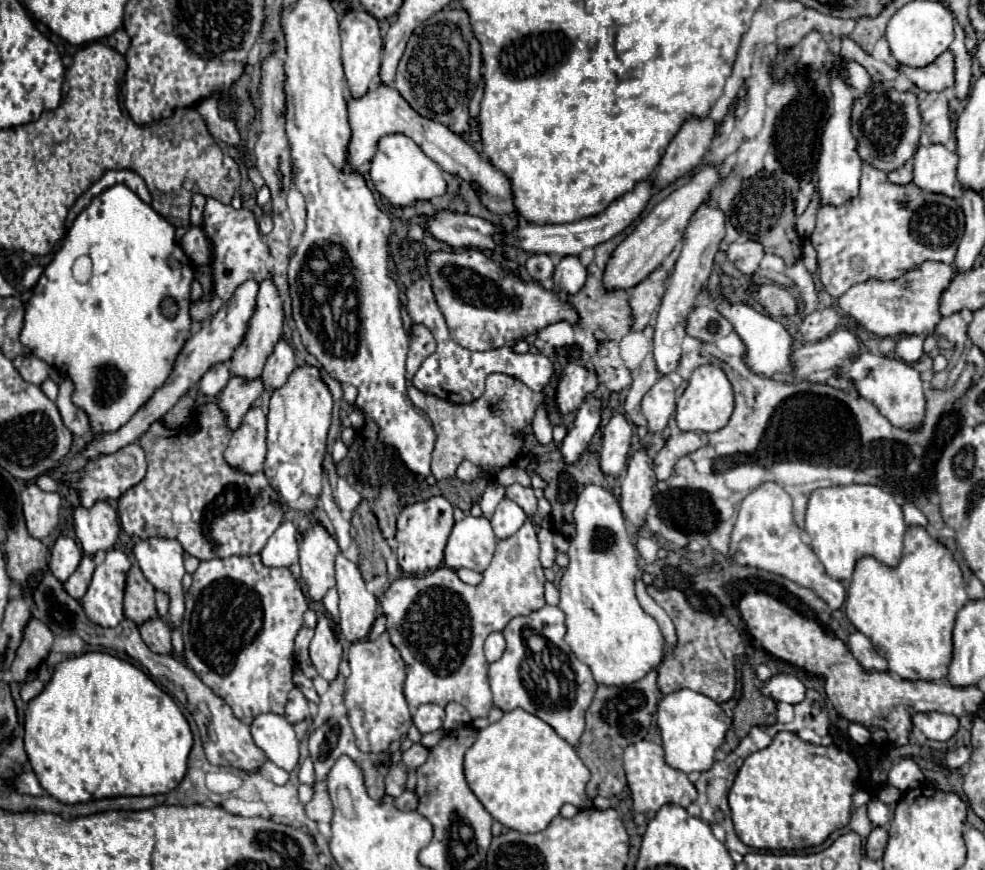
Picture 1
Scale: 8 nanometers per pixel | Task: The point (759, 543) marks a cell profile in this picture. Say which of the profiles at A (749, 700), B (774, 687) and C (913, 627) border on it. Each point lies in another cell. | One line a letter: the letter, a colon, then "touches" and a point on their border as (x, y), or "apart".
A: apart
B: apart
C: touches (845, 596)

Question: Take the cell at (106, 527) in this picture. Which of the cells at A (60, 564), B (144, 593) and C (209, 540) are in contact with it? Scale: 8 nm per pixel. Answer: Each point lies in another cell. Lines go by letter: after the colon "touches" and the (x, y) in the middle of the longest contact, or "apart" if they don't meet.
A: touches (81, 548)
B: apart
C: touches (118, 519)

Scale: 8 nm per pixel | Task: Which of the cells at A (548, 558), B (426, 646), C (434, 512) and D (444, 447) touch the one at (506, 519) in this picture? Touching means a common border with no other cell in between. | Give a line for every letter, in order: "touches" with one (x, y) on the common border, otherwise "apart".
A: apart
B: touches (523, 511)
C: apart
D: apart

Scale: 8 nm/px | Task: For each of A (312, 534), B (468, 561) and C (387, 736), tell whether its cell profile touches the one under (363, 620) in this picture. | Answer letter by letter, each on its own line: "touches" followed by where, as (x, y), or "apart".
A: touches (334, 569)
B: apart
C: touches (357, 640)

